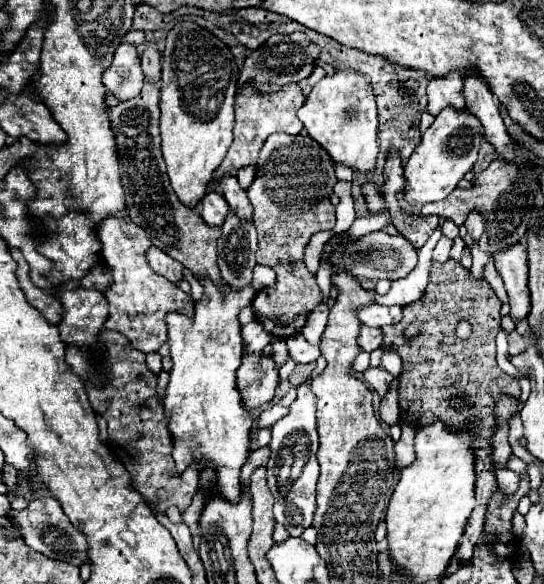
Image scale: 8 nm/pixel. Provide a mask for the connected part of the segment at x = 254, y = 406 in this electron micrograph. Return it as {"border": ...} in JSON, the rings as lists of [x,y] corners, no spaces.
{"border":[[[261,352],[249,356],[243,354],[243,364],[237,370],[237,388],[245,410],[255,412],[263,404],[271,402],[277,384],[277,370],[269,356],[261,356]]]}

